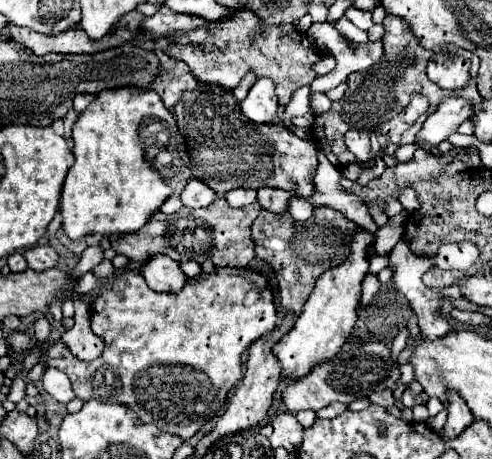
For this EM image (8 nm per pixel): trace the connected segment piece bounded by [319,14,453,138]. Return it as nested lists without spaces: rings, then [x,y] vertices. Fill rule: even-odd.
[[[387,14],[383,20],[383,56],[377,60],[367,72],[353,72],[347,78],[347,90],[339,102],[331,104],[331,110],[319,116],[319,120],[329,120],[329,128],[333,128],[333,136],[343,136],[353,124],[383,124],[391,120],[391,114],[399,114],[407,108],[409,98],[413,94],[423,94],[429,98],[429,110],[445,98],[453,96],[453,90],[443,90],[435,82],[431,82],[425,74],[427,62],[433,56],[433,50],[425,50],[419,46],[419,40],[413,36],[407,20],[401,20],[393,14]]]

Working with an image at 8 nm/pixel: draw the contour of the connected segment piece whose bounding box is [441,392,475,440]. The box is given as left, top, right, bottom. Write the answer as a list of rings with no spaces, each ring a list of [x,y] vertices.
[[[453,392],[451,400],[449,400],[447,412],[449,412],[447,424],[445,424],[445,428],[441,430],[441,436],[443,436],[445,440],[453,440],[453,438],[457,438],[457,436],[459,436],[459,434],[461,434],[461,432],[475,420],[473,414],[469,412],[467,404],[465,404],[459,396],[455,396],[455,392]]]

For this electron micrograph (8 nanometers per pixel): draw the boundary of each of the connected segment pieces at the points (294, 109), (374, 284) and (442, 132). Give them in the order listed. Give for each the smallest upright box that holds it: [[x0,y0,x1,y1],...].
[[279,86,309,124],[363,274,379,304],[417,98,473,146]]

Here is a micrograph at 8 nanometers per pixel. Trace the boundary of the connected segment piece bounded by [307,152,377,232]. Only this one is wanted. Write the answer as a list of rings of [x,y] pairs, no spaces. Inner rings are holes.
[[[321,152],[319,156],[319,166],[317,166],[317,176],[313,180],[313,194],[307,200],[311,206],[325,206],[337,212],[343,212],[349,220],[365,226],[367,230],[377,232],[377,224],[369,218],[369,212],[363,204],[363,200],[351,192],[347,192],[341,184],[341,170],[335,168],[327,156]]]

